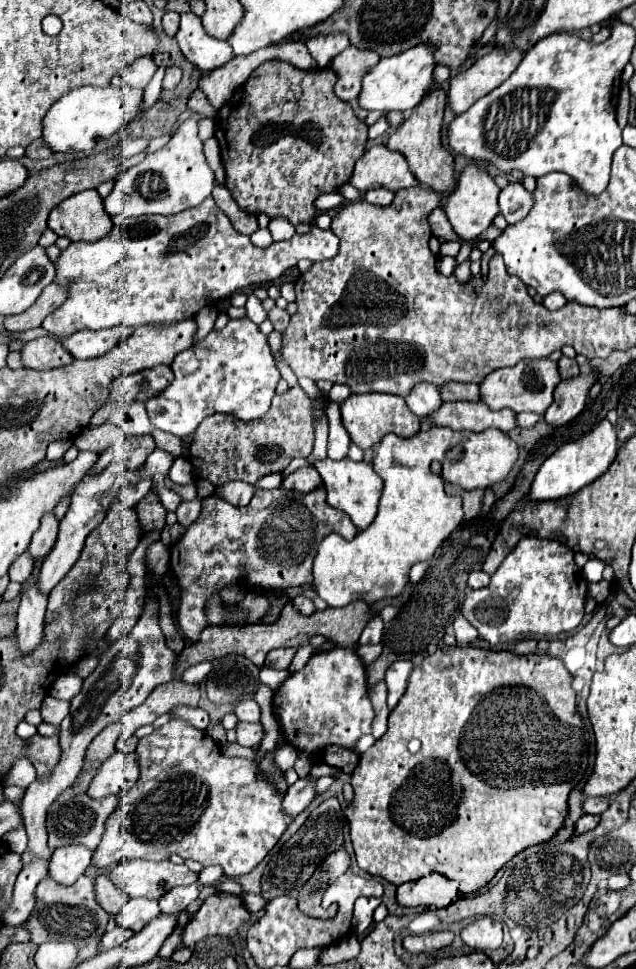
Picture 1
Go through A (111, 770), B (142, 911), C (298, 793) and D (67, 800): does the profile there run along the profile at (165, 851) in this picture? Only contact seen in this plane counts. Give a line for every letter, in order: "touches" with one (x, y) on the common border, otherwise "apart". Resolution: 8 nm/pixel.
A: touches (139, 775)
B: apart
C: touches (284, 809)
D: touches (105, 822)

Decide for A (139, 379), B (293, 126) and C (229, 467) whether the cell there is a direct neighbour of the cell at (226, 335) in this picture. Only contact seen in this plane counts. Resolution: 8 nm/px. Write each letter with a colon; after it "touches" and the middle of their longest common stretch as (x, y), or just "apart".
A: touches (165, 388)
B: apart
C: touches (235, 416)

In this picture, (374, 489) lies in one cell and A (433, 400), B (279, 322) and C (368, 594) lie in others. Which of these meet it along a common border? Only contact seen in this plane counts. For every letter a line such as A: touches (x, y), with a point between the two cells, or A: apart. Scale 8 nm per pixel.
A: apart
B: apart
C: touches (379, 498)

